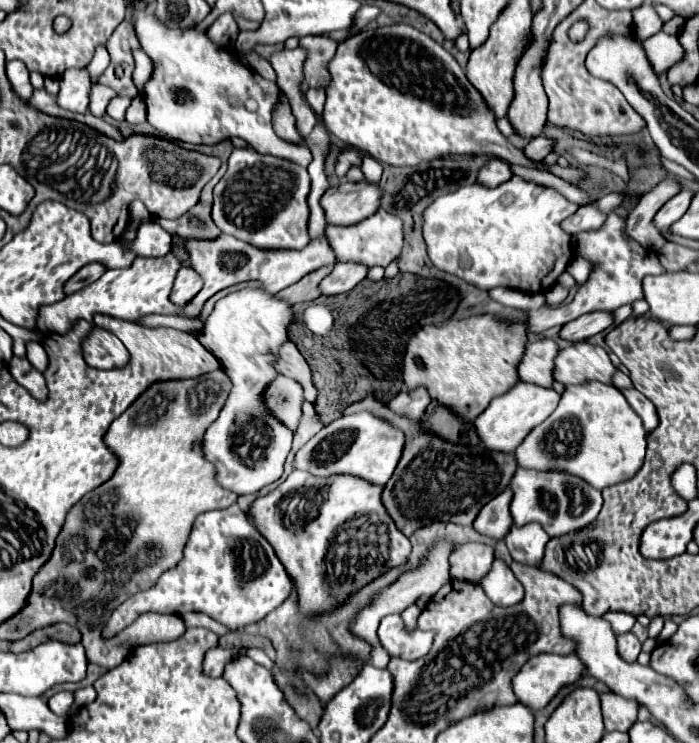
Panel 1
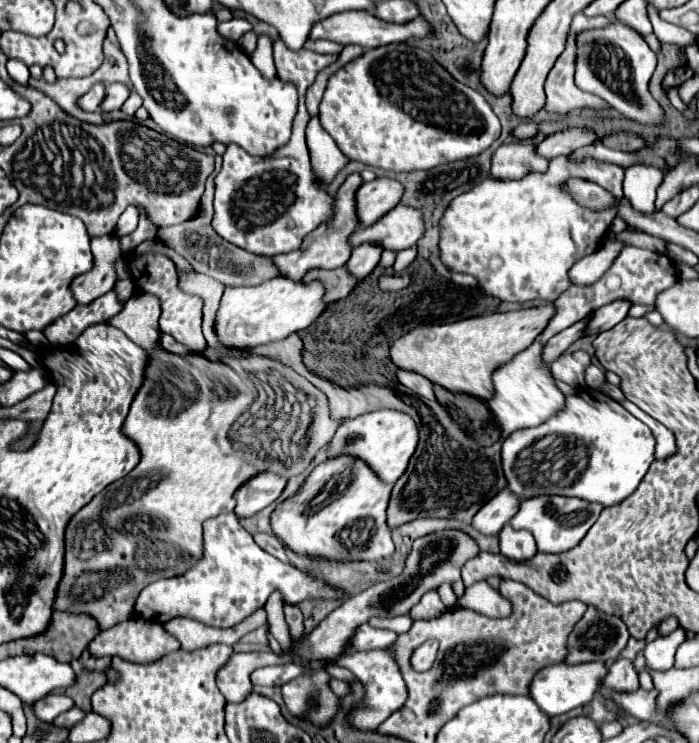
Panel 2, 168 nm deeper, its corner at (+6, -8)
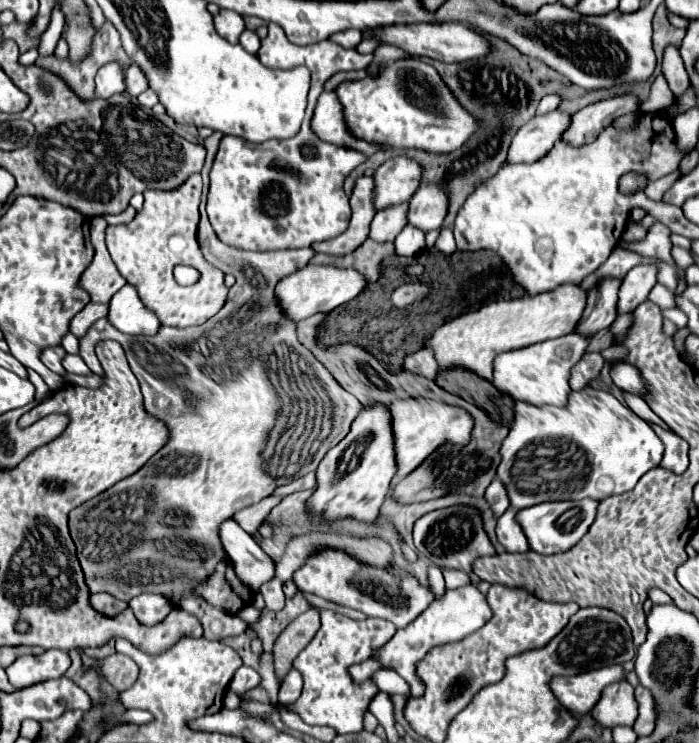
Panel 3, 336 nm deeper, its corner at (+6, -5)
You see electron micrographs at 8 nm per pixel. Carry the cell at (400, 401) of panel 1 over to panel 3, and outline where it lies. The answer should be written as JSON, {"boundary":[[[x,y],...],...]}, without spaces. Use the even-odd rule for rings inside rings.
{"boundary":[[[422,348],[404,358],[404,370],[412,372],[412,374],[416,372],[418,376],[426,376],[426,378],[434,380],[438,374],[438,364],[436,364],[432,352],[428,348]]]}

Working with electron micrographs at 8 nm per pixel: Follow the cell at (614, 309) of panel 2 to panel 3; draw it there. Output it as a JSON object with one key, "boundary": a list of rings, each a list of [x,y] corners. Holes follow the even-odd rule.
{"boundary":[[[636,266],[628,276],[622,280],[618,290],[618,314],[634,312],[648,296],[652,286],[656,284],[656,268],[652,266]]]}

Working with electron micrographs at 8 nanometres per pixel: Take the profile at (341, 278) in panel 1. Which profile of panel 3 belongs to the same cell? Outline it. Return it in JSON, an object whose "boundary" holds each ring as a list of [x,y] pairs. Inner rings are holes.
{"boundary":[[[408,204],[378,210],[370,224],[368,238],[374,242],[394,242],[394,238],[406,226],[406,210],[408,210],[406,206]]]}

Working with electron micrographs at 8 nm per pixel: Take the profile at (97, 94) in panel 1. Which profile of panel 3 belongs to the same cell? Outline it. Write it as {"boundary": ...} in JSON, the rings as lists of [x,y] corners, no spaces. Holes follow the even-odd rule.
{"boundary":[[[132,64],[124,70],[124,84],[126,84],[126,94],[130,98],[136,98],[138,94],[142,94],[148,88],[148,82],[144,80],[144,74],[140,72],[140,68],[136,68],[136,64]]]}

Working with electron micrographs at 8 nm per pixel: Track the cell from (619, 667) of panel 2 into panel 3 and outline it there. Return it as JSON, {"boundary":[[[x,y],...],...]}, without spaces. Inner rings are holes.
{"boundary":[[[622,678],[602,690],[600,700],[592,708],[592,716],[598,724],[614,726],[632,726],[638,716],[638,702],[634,698],[632,684]]]}

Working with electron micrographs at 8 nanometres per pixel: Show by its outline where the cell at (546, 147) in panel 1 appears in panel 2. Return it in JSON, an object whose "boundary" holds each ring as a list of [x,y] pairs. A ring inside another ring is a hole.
{"boundary":[[[570,127],[564,131],[558,131],[554,135],[548,135],[540,145],[538,145],[538,153],[546,159],[554,159],[558,155],[570,155],[580,147],[586,147],[590,143],[594,143],[598,137],[594,131],[586,129],[586,127]]]}

